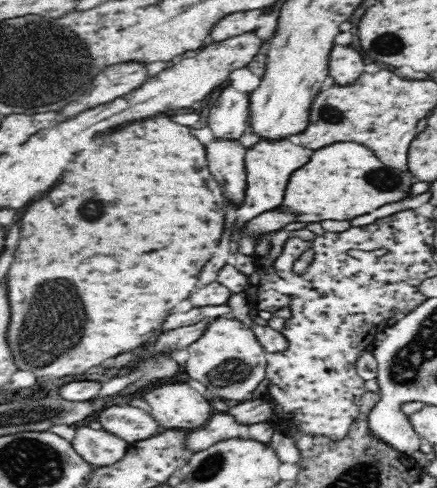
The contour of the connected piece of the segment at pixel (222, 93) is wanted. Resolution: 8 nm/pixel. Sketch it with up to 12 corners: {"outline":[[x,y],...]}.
{"outline":[[223,85],[210,104],[213,138],[251,132],[250,93]]}

